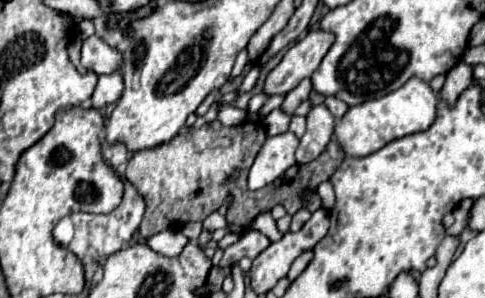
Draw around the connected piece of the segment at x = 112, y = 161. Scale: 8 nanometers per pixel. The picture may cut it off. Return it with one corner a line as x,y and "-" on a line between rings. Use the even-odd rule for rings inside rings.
123,144
107,146
107,148
103,150
103,160
105,160
109,166
117,168
119,164
123,164
123,162
127,160
127,148
125,148

